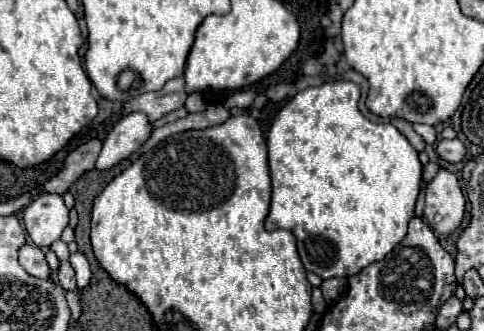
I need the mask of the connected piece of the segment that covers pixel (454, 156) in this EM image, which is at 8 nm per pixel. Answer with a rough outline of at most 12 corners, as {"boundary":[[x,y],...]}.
{"boundary":[[458,138],[440,140],[436,152],[456,164],[466,156],[466,146]]}

